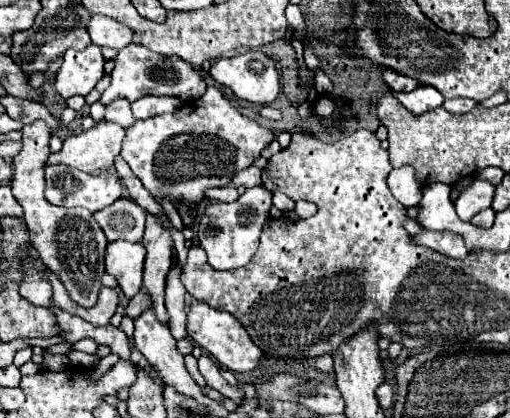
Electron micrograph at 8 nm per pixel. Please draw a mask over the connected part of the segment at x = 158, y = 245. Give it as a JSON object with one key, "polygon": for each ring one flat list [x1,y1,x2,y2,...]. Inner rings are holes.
{"polygon":[[148,214,142,244,146,248,142,288,152,298,152,310,156,314,156,320,168,324,170,316,164,306,164,284,166,284,166,274,172,268,172,260,174,260,172,258,174,242,170,238,170,232,162,228,152,214]]}

